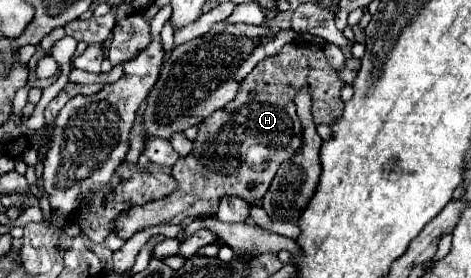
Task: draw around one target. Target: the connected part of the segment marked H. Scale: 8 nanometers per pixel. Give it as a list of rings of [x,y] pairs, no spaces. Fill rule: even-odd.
[[[313,43],[283,45],[277,55],[265,57],[255,65],[241,81],[233,101],[201,121],[193,151],[173,165],[177,189],[159,201],[133,207],[131,213],[117,221],[117,235],[129,239],[145,225],[179,225],[185,217],[213,217],[221,195],[237,195],[249,203],[259,201],[269,189],[279,165],[301,147],[303,135],[293,97],[301,87],[309,87],[309,79],[313,79],[313,121],[331,125],[341,115],[343,101],[339,91],[343,81],[329,67],[321,47]]]

